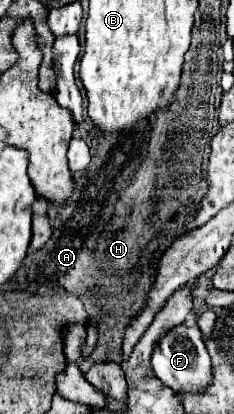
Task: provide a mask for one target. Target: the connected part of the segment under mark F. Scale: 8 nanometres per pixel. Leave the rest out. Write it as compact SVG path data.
M181 324L181 326L177 326L177 328L173 328L173 330L161 340L161 346L155 348L155 352L153 352L153 356L151 356L151 366L153 366L153 372L157 374L157 378L159 378L163 384L167 384L177 396L201 392L201 390L205 390L207 386L211 386L211 382L213 382L211 356L209 356L207 348L205 348L201 330L199 330L195 324L193 324L193 326Z

